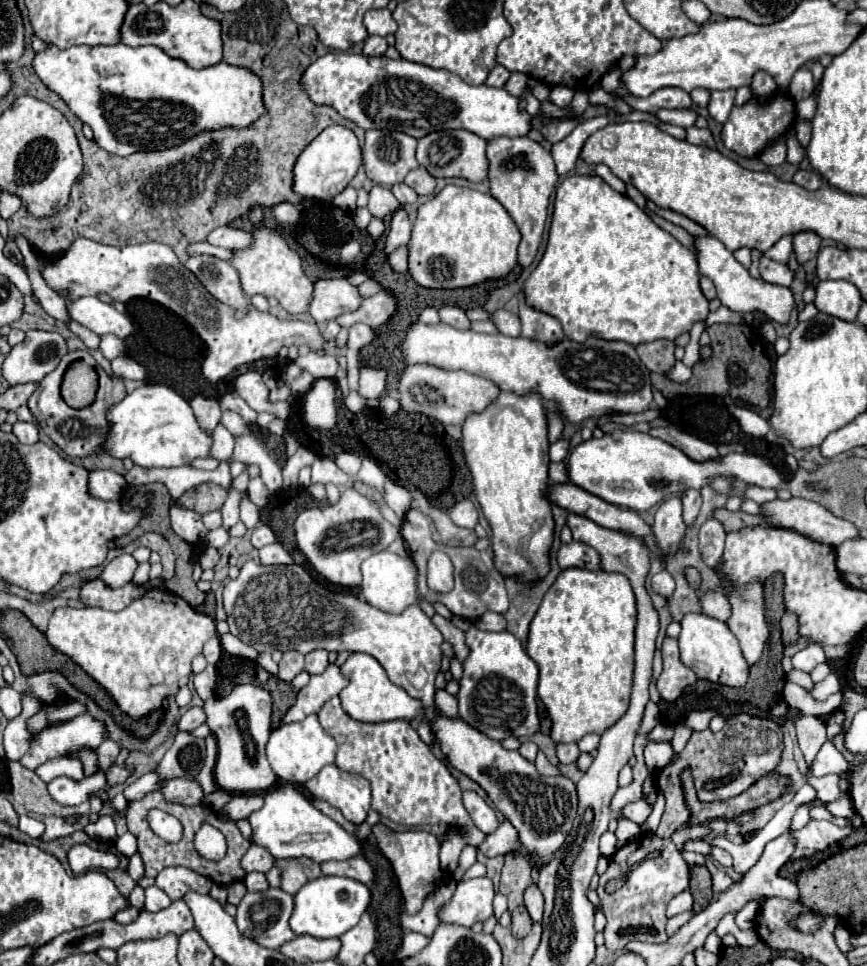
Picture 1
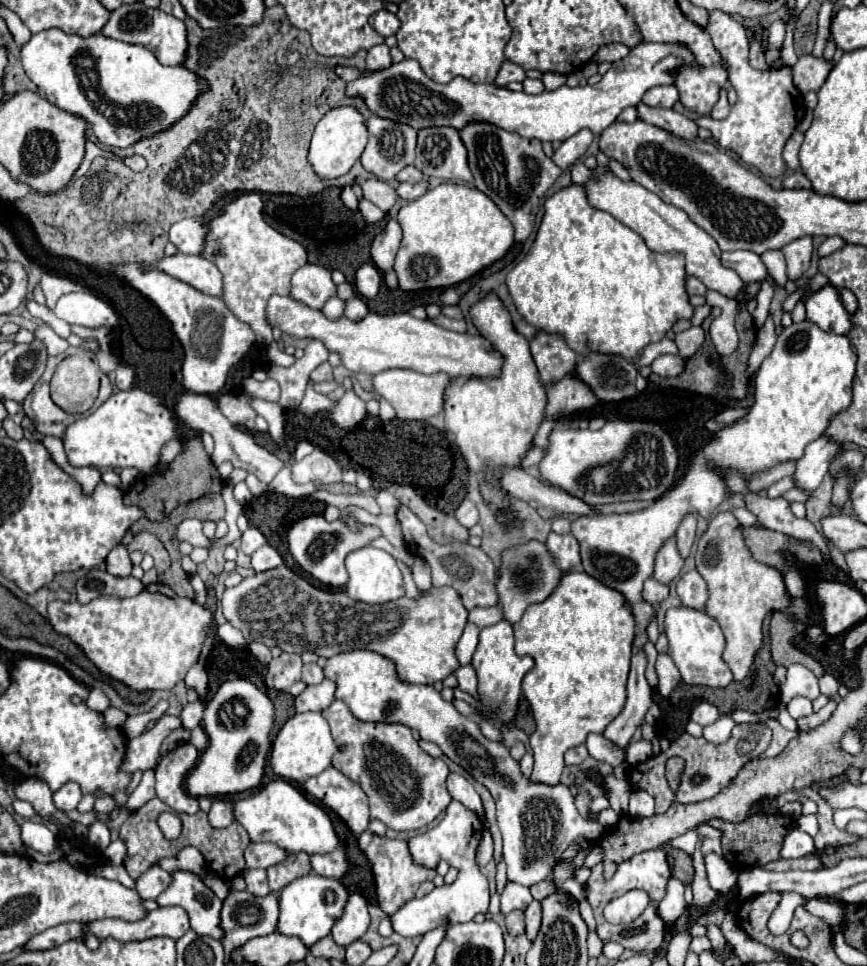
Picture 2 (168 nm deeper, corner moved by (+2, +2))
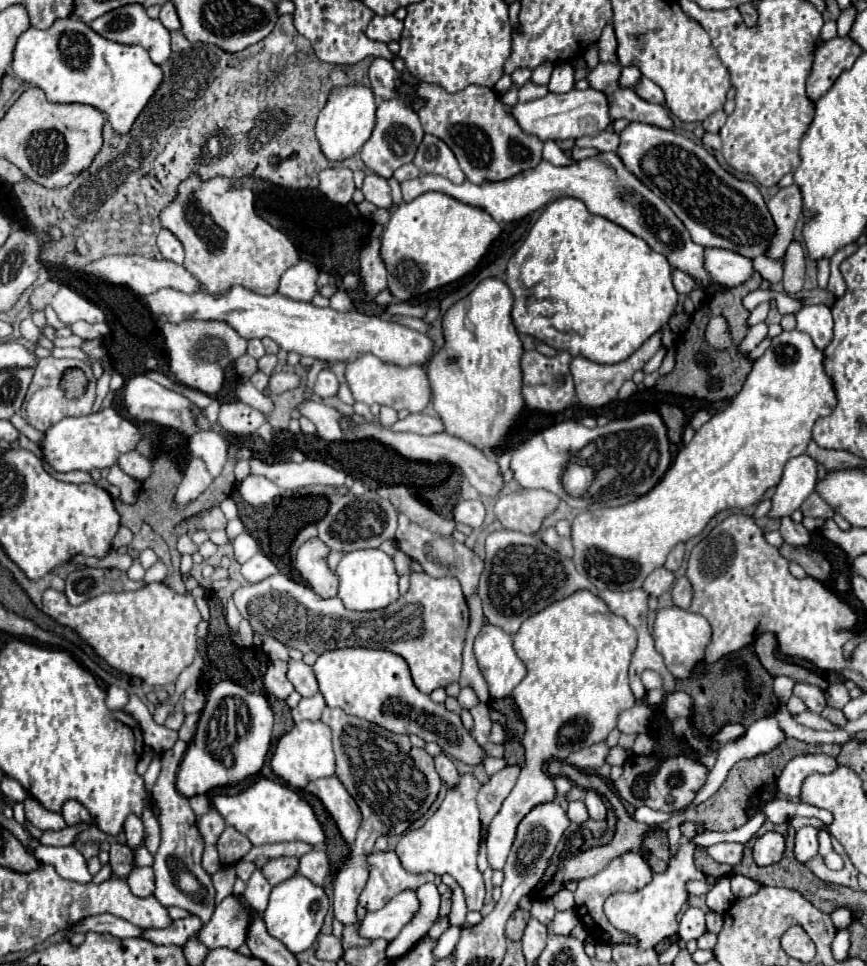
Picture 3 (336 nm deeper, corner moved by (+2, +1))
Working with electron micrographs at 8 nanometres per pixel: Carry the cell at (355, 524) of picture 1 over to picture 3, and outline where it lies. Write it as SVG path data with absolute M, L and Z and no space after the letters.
M317 538L307 540L297 550L297 570L303 576L303 580L311 586L311 590L321 598L337 596L339 584L335 572L329 570L327 566L327 556L329 556L327 546Z

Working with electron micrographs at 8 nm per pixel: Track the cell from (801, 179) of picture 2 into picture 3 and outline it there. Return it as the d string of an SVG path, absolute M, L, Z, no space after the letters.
M795 184L781 188L769 200L767 206L773 216L777 232L775 232L773 240L769 242L769 250L765 250L765 256L769 256L771 260L783 262L783 256L785 256L789 242L793 242L793 228L801 216L801 208L803 208L801 190Z

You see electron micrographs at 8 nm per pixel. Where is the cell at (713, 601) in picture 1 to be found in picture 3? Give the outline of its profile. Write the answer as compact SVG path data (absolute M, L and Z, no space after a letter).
M681 576L675 586L671 588L671 596L673 596L673 604L679 606L679 608L689 608L691 604L691 598L693 598L693 590L691 590L691 584L685 576Z

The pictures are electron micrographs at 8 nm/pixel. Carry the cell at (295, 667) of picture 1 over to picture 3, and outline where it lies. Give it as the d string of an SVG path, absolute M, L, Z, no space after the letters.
M275 660L267 668L267 674L265 674L265 680L263 680L267 694L271 694L275 698L281 698L281 700L285 700L293 692L293 684L287 680L285 670L287 670L287 662Z

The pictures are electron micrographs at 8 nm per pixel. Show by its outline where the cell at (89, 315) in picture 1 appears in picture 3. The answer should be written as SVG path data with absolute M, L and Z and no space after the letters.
M61 286L61 290L55 294L51 302L55 314L65 324L75 324L77 320L85 322L105 322L105 314L89 300L81 298L77 292L73 292L67 286Z

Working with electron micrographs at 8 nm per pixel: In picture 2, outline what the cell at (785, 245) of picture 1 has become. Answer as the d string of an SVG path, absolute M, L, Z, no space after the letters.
M771 249L771 251L765 251L761 255L761 261L765 263L769 275L775 279L777 285L785 285L787 281L787 273L785 273L785 255L779 251L779 249Z

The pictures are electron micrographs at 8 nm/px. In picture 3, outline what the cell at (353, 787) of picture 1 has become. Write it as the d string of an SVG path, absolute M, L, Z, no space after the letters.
M337 776L319 778L307 786L307 792L317 796L331 818L337 822L337 828L343 836L343 840L351 846L355 842L359 824L361 824L361 812L351 798L351 794L345 790L345 786L339 782Z

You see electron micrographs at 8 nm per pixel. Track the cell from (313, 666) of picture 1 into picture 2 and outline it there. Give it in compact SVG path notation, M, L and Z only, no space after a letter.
M307 663L307 665L303 665L303 681L305 681L307 685L321 683L323 679L325 679L323 669L321 669L317 663Z

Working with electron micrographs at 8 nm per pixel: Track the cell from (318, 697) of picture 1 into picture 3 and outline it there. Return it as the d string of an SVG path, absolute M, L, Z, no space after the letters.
M315 694L311 698L303 698L297 708L293 708L293 720L295 722L303 722L303 720L311 720L317 722L321 718L321 712L325 708L325 700L321 694Z

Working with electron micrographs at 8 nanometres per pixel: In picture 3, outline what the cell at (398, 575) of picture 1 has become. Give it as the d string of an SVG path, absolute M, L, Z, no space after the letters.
M379 548L355 550L345 554L337 564L335 574L339 578L339 598L343 600L347 610L357 610L357 612L381 610L399 598L399 590L397 590L399 576L395 574L395 564Z

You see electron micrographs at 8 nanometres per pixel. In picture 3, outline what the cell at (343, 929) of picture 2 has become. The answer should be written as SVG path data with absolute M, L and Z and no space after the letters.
M325 708L321 722L325 722L333 734L337 778L353 796L363 814L357 840L349 848L349 856L345 858L333 882L335 918L341 924L355 924L357 898L369 876L367 856L373 852L375 840L379 836L387 836L391 830L401 830L403 834L417 818L421 818L433 804L441 788L441 778L433 766L433 758L425 752L425 748L415 748L407 734L389 732L357 716L349 716L341 708Z

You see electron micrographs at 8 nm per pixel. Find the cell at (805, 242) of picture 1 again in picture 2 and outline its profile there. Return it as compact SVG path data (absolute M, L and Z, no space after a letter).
M809 235L799 237L783 247L789 279L799 279L809 269L811 253L813 253L813 237L809 237Z

